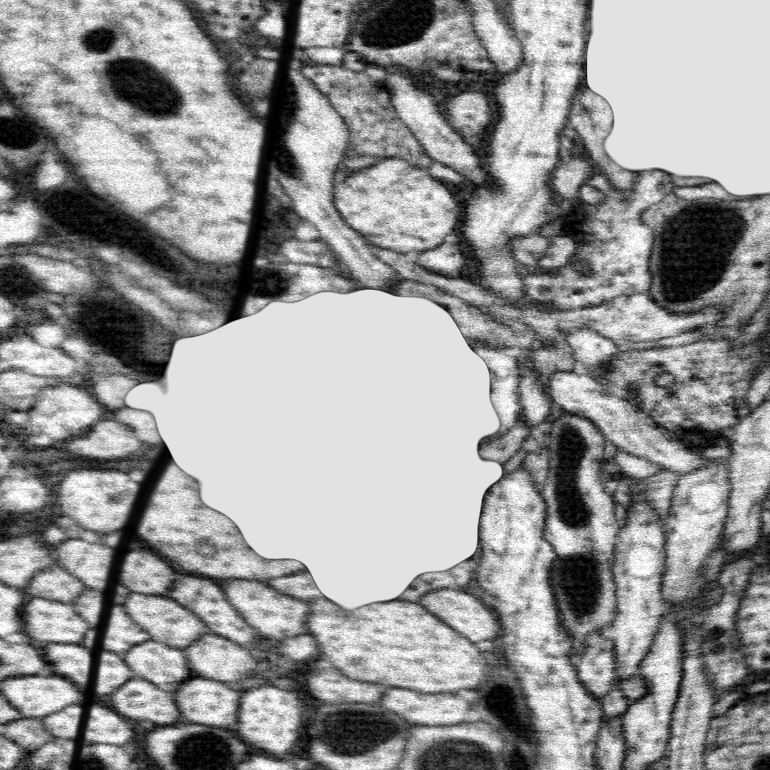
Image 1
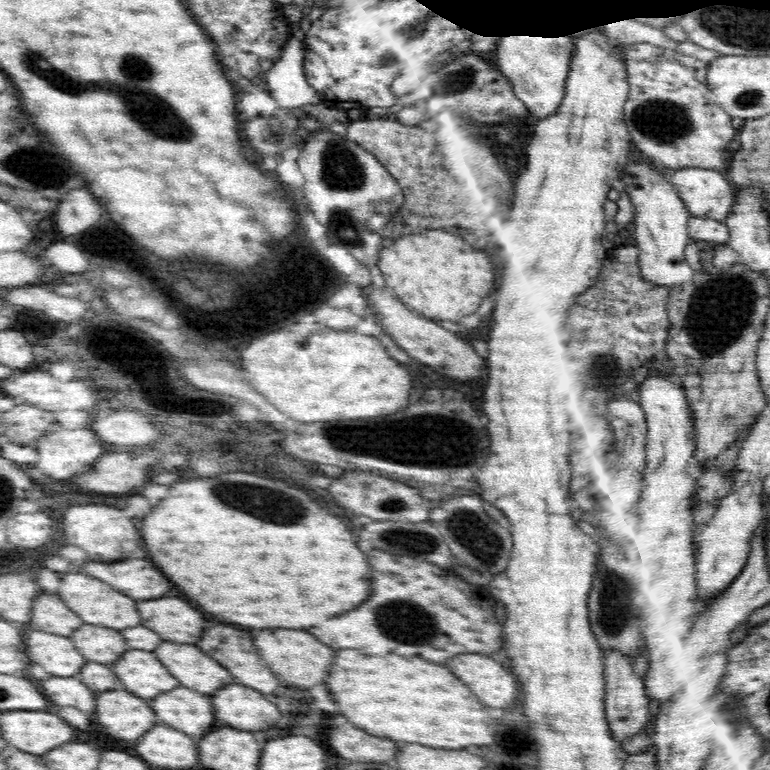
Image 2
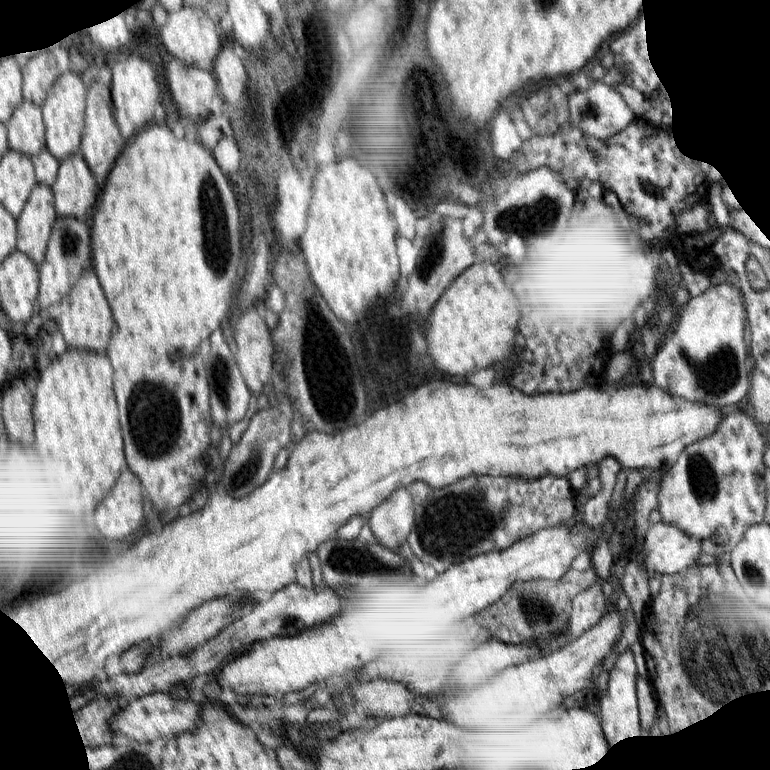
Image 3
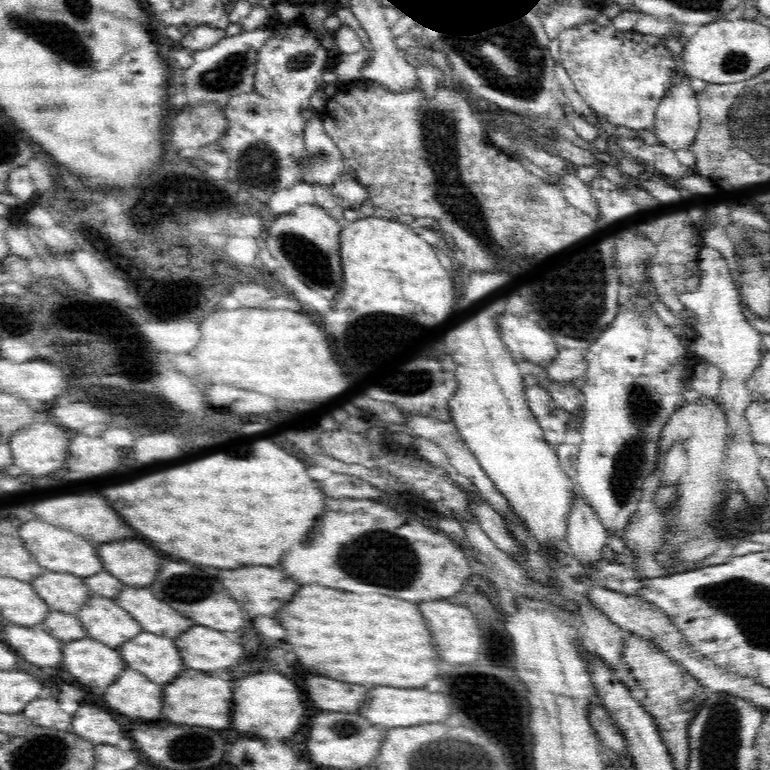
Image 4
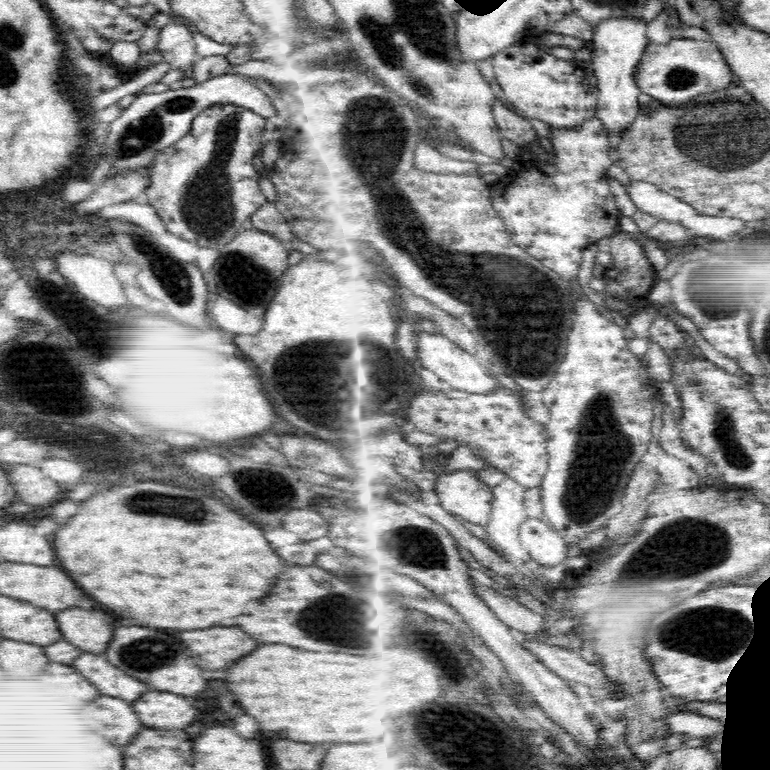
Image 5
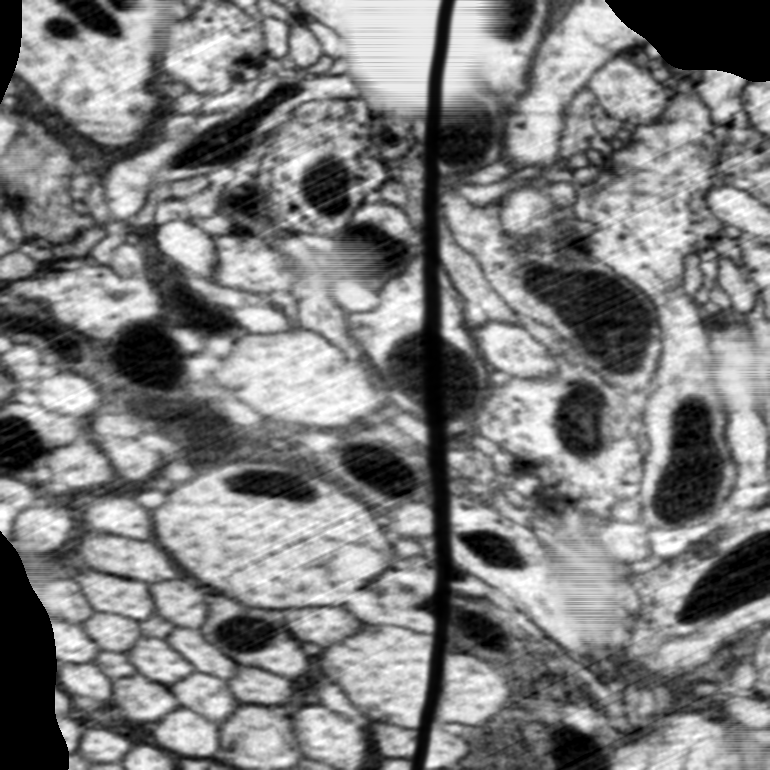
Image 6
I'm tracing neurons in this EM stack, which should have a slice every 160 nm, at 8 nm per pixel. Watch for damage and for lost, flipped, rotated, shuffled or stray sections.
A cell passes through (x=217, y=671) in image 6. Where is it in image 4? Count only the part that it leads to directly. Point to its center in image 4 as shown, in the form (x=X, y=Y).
(x=151, y=612)

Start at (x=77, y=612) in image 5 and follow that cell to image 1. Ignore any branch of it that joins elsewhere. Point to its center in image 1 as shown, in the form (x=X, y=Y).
(x=145, y=573)

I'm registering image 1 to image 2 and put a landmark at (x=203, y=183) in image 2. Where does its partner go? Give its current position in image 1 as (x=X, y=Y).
(x=180, y=145)

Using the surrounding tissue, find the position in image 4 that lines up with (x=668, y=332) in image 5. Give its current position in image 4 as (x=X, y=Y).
(x=712, y=293)

